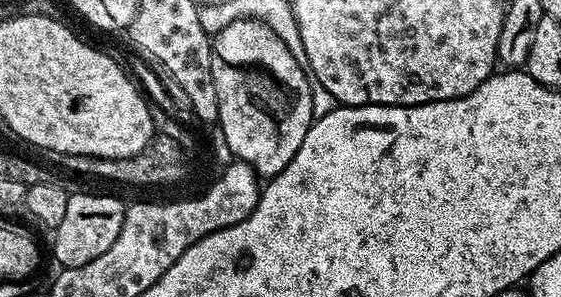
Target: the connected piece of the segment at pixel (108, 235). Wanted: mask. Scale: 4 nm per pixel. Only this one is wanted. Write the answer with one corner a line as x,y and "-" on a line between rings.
70,193
68,208
64,211
64,219
60,219
58,228
53,230
54,257
59,266
71,269
80,267
96,255
104,255
112,243
116,243
116,235
120,235
120,227
124,227
124,215
127,202
118,197
109,197
106,193

